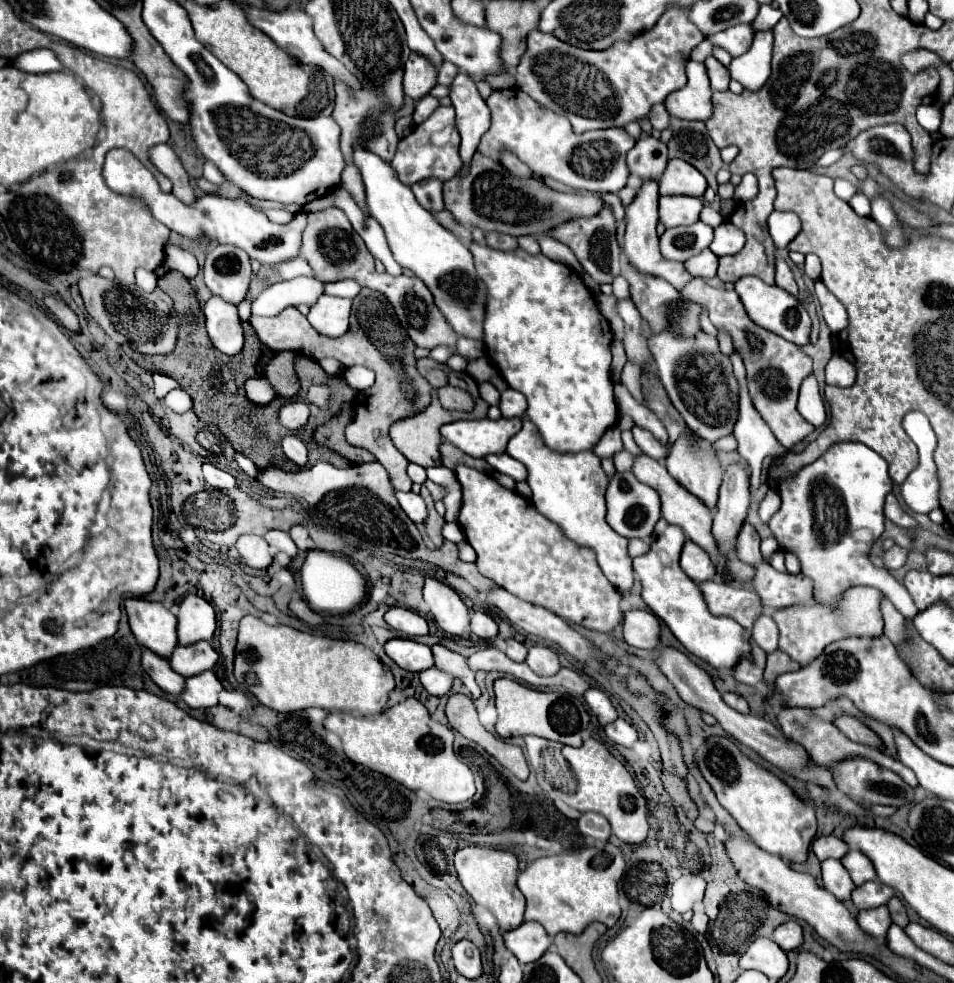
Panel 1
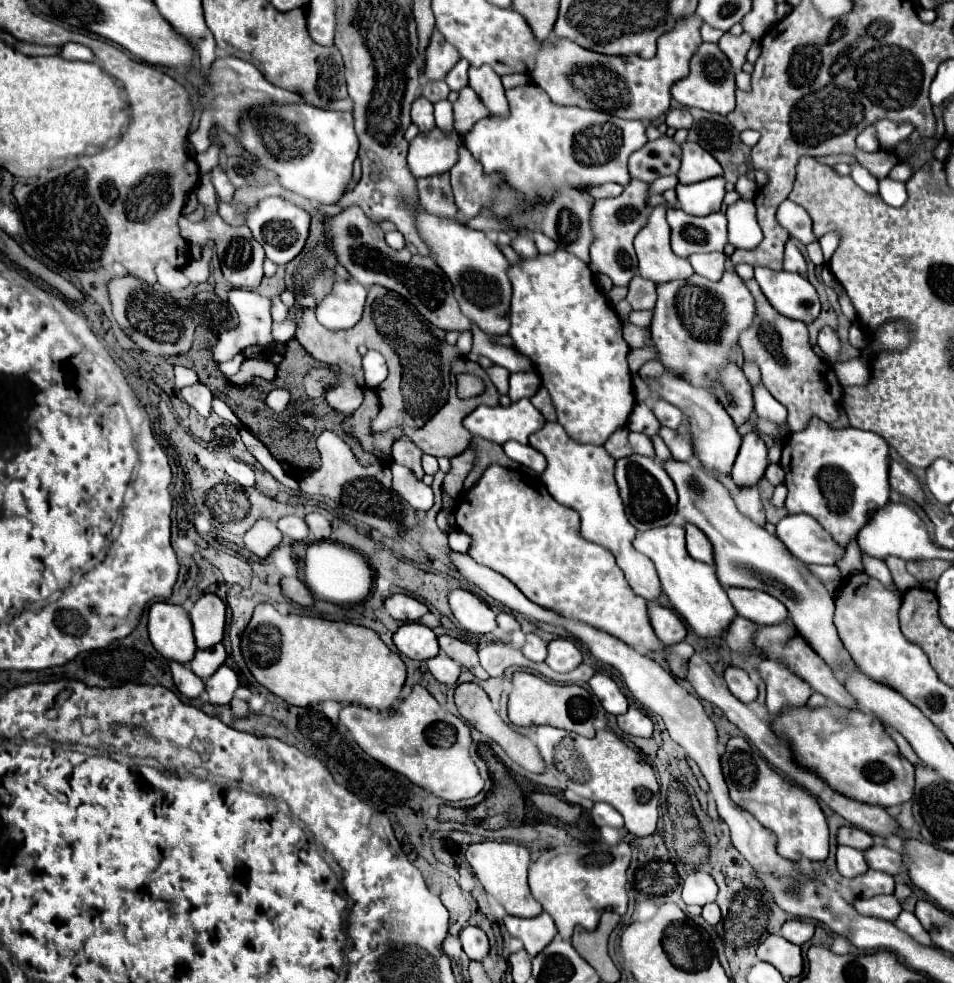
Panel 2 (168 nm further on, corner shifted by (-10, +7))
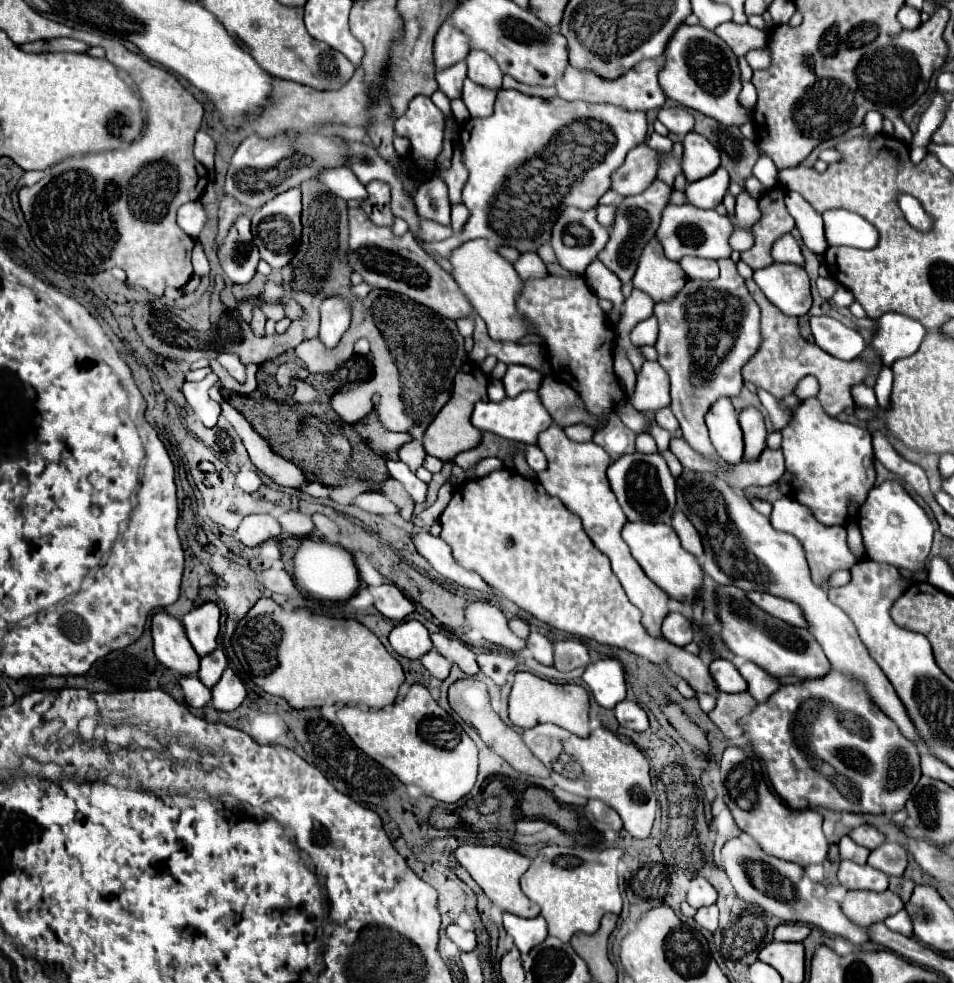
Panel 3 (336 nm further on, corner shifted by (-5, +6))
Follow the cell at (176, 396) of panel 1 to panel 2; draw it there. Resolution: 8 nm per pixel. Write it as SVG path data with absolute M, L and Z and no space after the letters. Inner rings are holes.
M197 382L197 384L193 384L193 386L187 386L187 388L181 390L181 396L183 396L183 400L185 400L189 406L193 406L201 416L209 416L213 396L211 396L211 390L209 390L205 384Z

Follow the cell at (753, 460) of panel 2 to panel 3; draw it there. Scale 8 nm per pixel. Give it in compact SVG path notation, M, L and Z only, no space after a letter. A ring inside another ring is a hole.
M746 407L740 413L740 427L744 431L744 461L756 459L766 449L766 427L764 417L756 407Z

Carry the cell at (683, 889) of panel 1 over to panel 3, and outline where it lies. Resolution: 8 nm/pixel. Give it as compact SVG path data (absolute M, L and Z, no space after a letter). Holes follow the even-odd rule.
M696 877L690 883L690 891L688 891L686 901L696 909L712 905L712 903L716 903L716 889L704 877Z

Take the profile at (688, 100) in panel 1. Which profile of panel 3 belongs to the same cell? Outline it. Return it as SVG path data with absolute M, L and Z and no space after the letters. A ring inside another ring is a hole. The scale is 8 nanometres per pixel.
M682 23L674 37L670 37L660 69L660 87L672 101L696 109L706 117L716 119L722 125L744 125L752 123L752 111L744 109L738 103L738 93L742 89L738 61L732 49L718 39L714 31L708 31L702 25Z

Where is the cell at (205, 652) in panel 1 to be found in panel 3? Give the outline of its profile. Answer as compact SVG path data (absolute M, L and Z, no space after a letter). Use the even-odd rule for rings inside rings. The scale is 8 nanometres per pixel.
M216 649L214 653L202 657L200 661L200 671L198 671L198 679L206 685L206 687L214 687L222 673L226 669L226 656L223 649Z

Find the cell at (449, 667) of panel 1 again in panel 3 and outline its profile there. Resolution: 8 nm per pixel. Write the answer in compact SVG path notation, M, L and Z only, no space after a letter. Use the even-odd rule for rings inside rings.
M432 633L430 637L434 643L434 649L446 659L450 659L452 663L456 663L466 675L476 675L480 671L476 663L476 655L464 643L460 643L458 639L448 639L442 633Z

